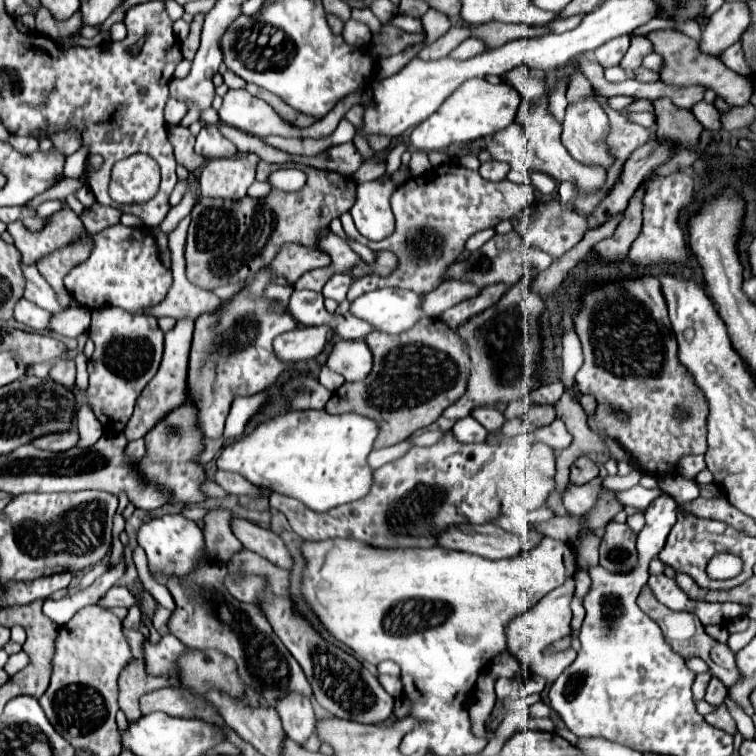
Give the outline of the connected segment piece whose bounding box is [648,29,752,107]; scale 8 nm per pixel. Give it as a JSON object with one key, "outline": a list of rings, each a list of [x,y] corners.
{"outline":[[[664,29],[664,31],[652,31],[648,33],[650,41],[654,43],[654,51],[664,57],[664,65],[660,71],[660,79],[668,85],[676,87],[686,87],[686,85],[704,85],[710,87],[718,97],[722,97],[730,107],[742,107],[750,101],[752,95],[752,85],[746,81],[746,77],[726,69],[718,57],[702,55],[698,53],[698,45],[692,37],[674,31],[674,29]]]}

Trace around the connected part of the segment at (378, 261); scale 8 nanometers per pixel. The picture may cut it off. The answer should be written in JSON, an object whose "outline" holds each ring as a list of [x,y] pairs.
{"outline":[[[378,251],[374,263],[364,263],[360,261],[358,267],[350,269],[350,277],[366,277],[366,275],[380,275],[380,277],[388,277],[394,269],[398,267],[398,257],[390,251]]]}

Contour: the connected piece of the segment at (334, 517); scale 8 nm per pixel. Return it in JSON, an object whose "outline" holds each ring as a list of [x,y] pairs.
{"outline":[[[444,431],[442,439],[434,445],[428,445],[428,447],[412,447],[408,453],[404,453],[402,457],[398,457],[396,461],[390,461],[386,463],[384,467],[376,469],[374,471],[374,483],[372,483],[372,489],[366,497],[350,503],[350,505],[338,505],[330,511],[324,511],[324,513],[316,513],[312,509],[308,509],[306,505],[302,505],[298,499],[292,499],[292,497],[286,497],[286,495],[278,495],[278,493],[272,493],[270,495],[270,507],[274,507],[276,511],[282,511],[290,523],[290,527],[306,541],[320,541],[320,539],[334,539],[334,537],[344,537],[344,539],[360,539],[364,543],[370,543],[370,545],[378,545],[378,547],[434,547],[436,545],[436,535],[446,529],[448,525],[452,523],[486,523],[486,521],[492,521],[500,515],[500,503],[498,503],[498,497],[496,497],[496,477],[500,475],[502,471],[502,459],[506,459],[506,451],[504,451],[504,457],[502,455],[502,449],[506,449],[506,445],[490,445],[490,443],[480,443],[480,445],[466,445],[466,443],[460,443],[452,431]]]}

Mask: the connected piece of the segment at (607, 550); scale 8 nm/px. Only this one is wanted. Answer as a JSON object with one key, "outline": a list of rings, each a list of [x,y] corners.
{"outline":[[[610,521],[600,541],[600,565],[612,573],[626,573],[636,559],[636,533],[626,523]]]}

